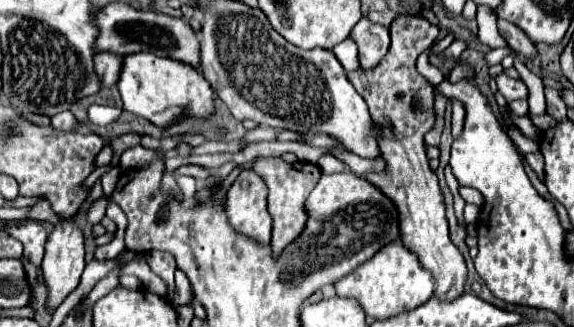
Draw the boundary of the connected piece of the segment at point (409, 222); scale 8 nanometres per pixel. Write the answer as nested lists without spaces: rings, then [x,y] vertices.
[[[398,16],[390,26],[392,44],[384,60],[372,70],[348,72],[348,80],[356,92],[366,100],[374,122],[384,126],[380,140],[380,154],[386,160],[384,174],[370,173],[367,180],[376,184],[388,198],[394,200],[400,212],[400,232],[404,246],[416,254],[422,268],[434,276],[434,298],[440,302],[456,300],[464,294],[468,270],[464,256],[452,244],[448,236],[448,220],[444,214],[444,198],[438,186],[438,178],[428,166],[424,134],[432,130],[436,122],[434,114],[434,88],[416,72],[416,58],[430,48],[438,38],[438,26],[430,24],[422,16]]]

